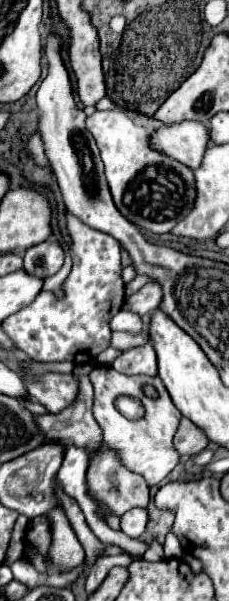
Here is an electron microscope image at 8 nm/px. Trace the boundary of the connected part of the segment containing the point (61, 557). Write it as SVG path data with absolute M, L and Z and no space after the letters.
M50 509L44 517L50 521L52 545L50 545L48 557L50 557L52 565L60 573L74 569L76 565L80 565L84 561L84 549L76 537L76 533L72 533L68 519L64 517L64 513L60 513L60 509Z

